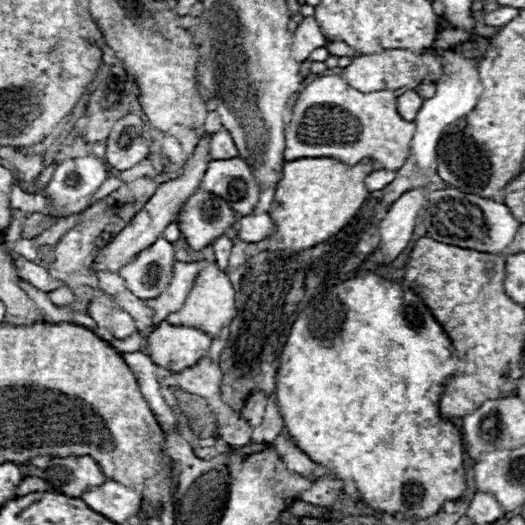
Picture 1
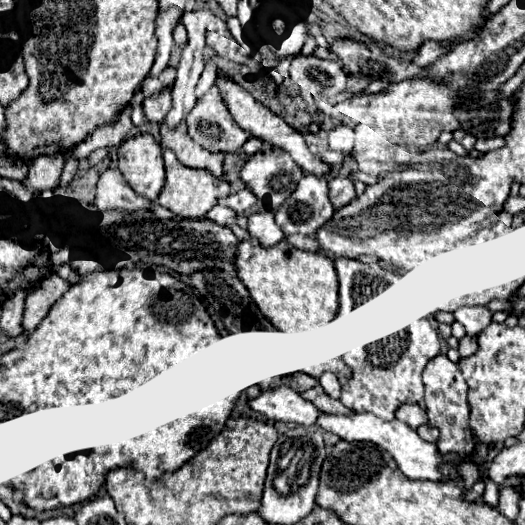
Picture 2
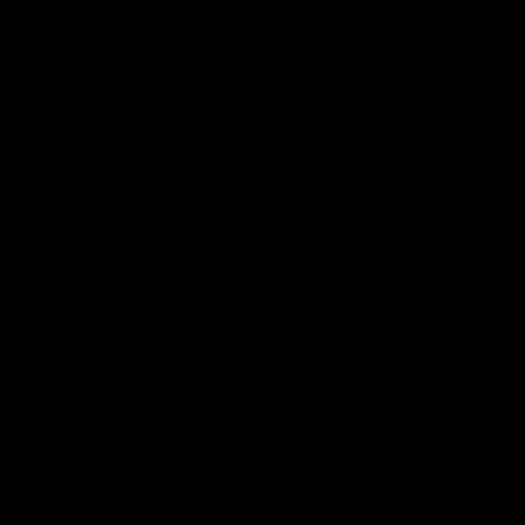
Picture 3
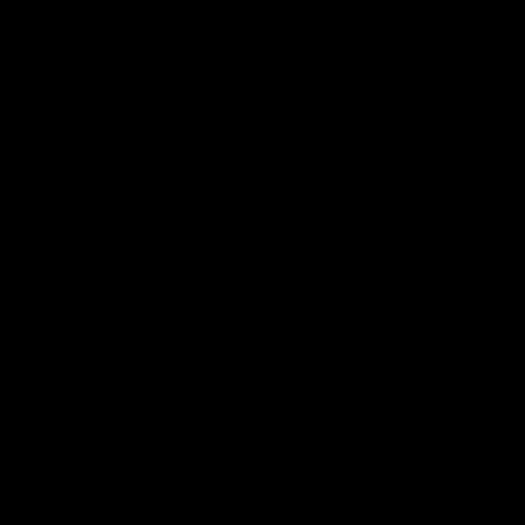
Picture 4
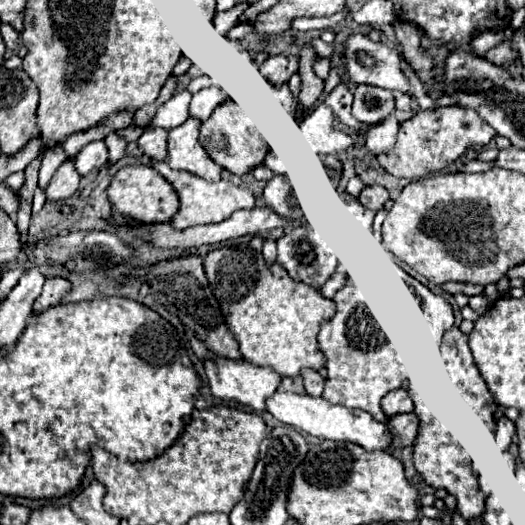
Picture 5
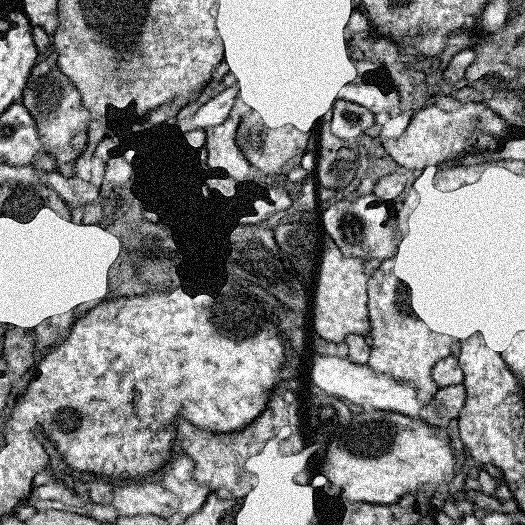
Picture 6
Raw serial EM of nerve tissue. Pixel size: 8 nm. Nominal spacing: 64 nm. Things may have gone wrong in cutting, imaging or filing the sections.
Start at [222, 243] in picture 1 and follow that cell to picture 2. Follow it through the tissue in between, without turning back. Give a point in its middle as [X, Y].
[244, 201]

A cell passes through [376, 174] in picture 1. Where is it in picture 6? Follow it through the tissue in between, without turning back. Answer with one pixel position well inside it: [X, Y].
[359, 354]

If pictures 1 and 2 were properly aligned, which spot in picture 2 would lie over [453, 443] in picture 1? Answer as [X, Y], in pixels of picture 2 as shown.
[79, 491]

